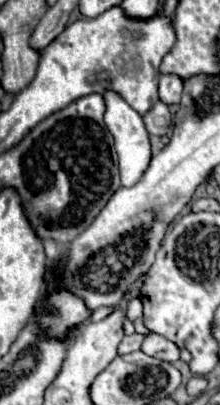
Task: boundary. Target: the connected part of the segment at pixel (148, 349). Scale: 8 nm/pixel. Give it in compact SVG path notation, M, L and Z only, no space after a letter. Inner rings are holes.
M153 332L147 334L141 350L145 354L159 358L159 360L165 360L165 362L177 362L179 360L179 348L171 340L167 340L159 334L153 334Z

